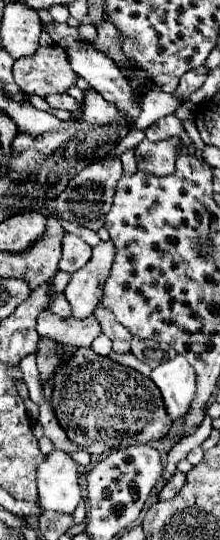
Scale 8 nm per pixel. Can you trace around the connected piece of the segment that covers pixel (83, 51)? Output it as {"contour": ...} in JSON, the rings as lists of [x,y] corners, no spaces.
{"contour":[[[47,22],[43,24],[43,30],[49,32],[51,40],[59,46],[65,46],[65,52],[69,54],[69,62],[71,62],[71,70],[77,72],[77,76],[81,76],[83,80],[87,80],[87,84],[91,88],[95,88],[101,96],[105,96],[109,102],[117,104],[117,108],[129,118],[129,120],[135,120],[139,114],[141,114],[141,106],[135,98],[135,92],[133,88],[129,86],[127,78],[123,76],[123,72],[117,68],[117,64],[107,56],[107,54],[101,54],[99,50],[95,50],[93,46],[89,46],[87,40],[81,40],[79,36],[79,30],[77,28],[71,28],[69,24],[59,24],[59,22]]]}

